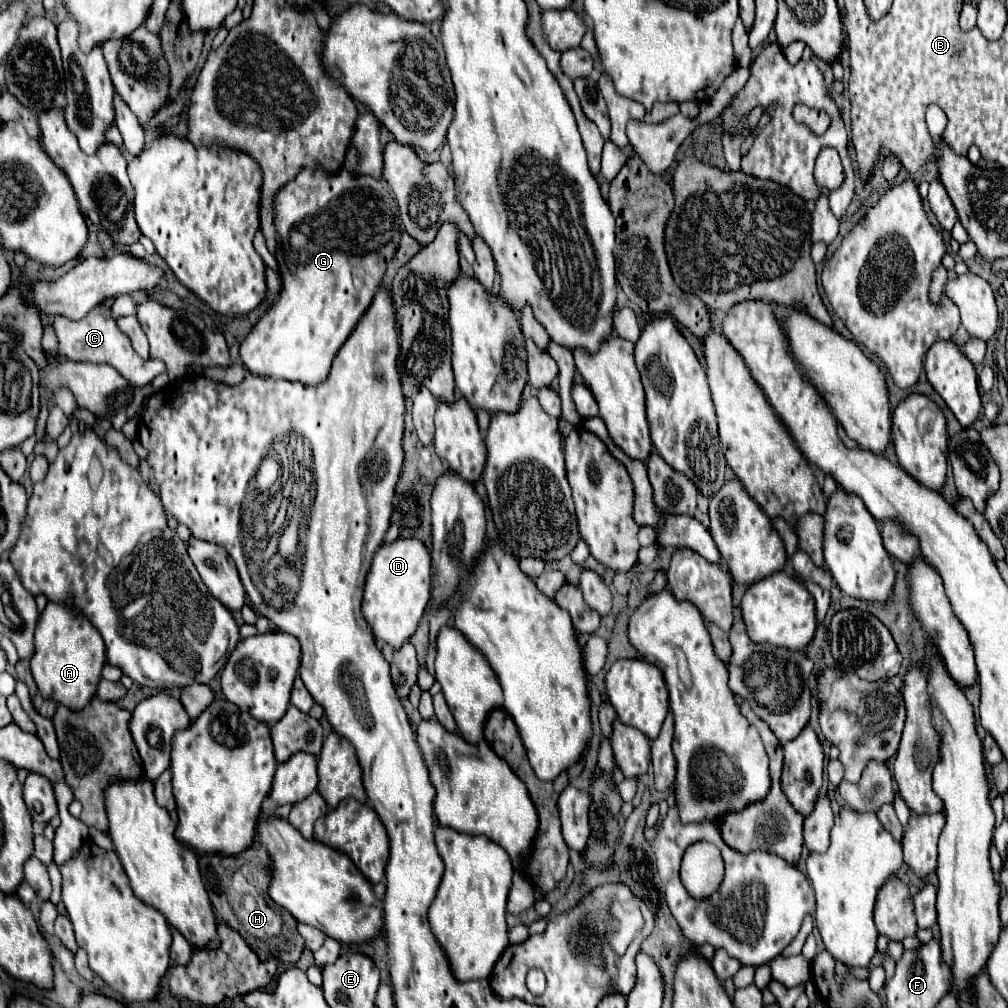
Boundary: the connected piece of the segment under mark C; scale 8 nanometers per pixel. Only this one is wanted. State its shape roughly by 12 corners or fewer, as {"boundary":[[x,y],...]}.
{"boundary":[[107,302],[83,320],[55,316],[59,356],[113,366],[147,384],[165,364],[143,360]]}

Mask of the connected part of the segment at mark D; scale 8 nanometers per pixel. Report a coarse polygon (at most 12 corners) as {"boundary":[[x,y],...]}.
{"boundary":[[417,538],[383,544],[365,578],[375,640],[417,630],[431,598],[431,554]]}

